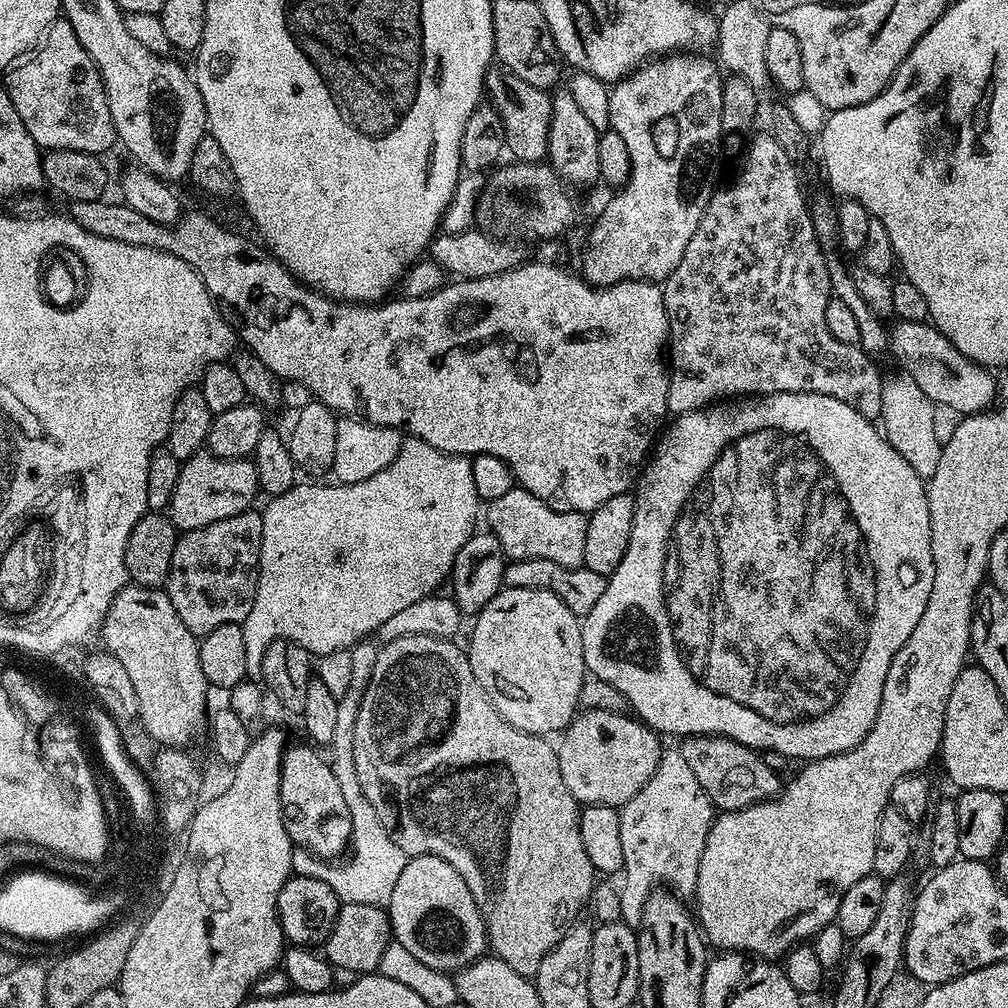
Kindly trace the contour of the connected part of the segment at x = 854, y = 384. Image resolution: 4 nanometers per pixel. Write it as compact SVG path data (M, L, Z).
M753 135L752 145L744 156L744 165L736 176L732 188L713 191L708 199L706 210L698 222L698 230L690 238L686 250L682 254L682 262L674 266L674 274L670 274L663 281L664 305L668 319L668 338L670 341L670 371L668 374L668 410L676 416L684 416L699 408L707 408L717 402L727 401L729 398L755 398L770 396L774 392L809 392L822 394L830 398L838 398L838 402L846 402L858 414L866 419L875 421L882 410L882 386L884 380L876 369L871 355L865 352L859 344L838 342L830 329L826 327L826 302L833 299L830 286L830 274L826 274L824 254L816 237L812 225L810 204L804 201L804 192L800 189L800 176L796 173L793 157L776 141L772 135Z

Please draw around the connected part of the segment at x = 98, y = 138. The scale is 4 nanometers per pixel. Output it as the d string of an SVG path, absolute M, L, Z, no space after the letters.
M68 20L54 21L35 55L27 62L17 63L7 76L10 102L14 102L22 126L30 130L41 149L104 154L111 144L117 143L100 72L90 54L86 54L82 42L78 42L78 34L74 34L74 26L70 26Z

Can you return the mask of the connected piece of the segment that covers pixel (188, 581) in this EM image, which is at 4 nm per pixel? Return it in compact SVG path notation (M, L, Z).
M256 510L222 518L222 522L190 530L177 539L166 591L174 610L178 610L178 618L193 634L227 624L243 625L250 606L254 606L261 546L262 515Z

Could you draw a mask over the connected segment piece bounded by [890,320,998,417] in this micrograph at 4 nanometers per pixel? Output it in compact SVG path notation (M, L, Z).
M931 322L893 323L890 328L890 352L896 355L903 375L914 378L922 394L930 398L933 405L960 412L961 417L972 416L975 412L987 412L993 407L998 395L998 380L983 364L976 364L966 354L955 348Z

